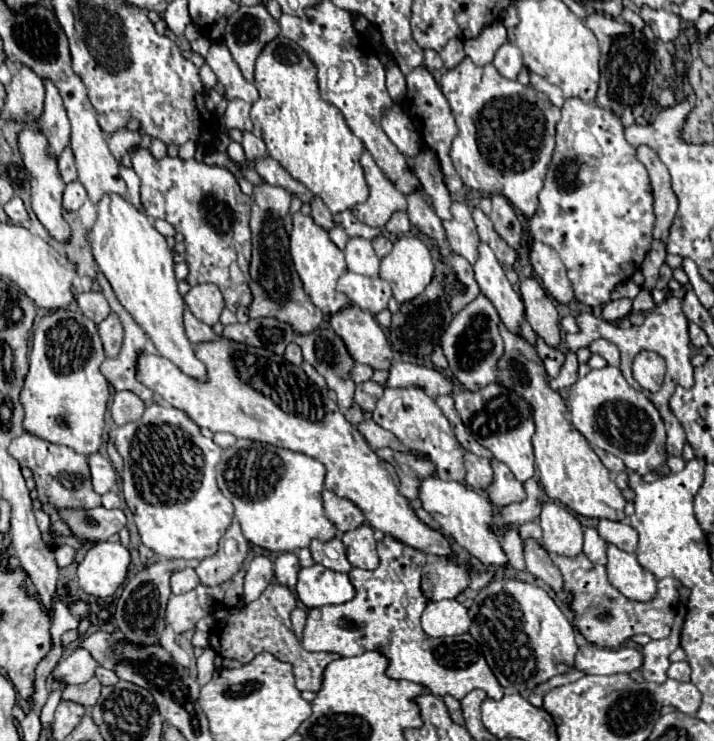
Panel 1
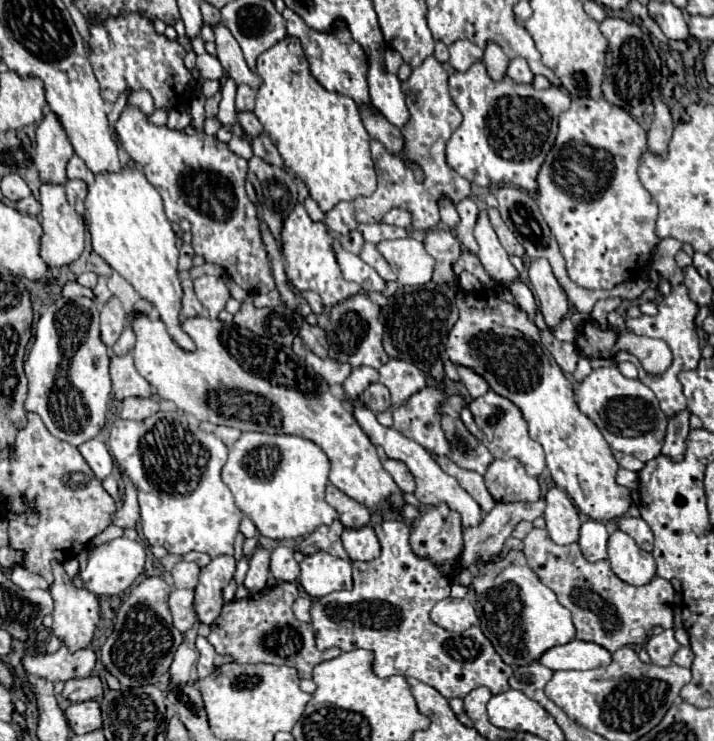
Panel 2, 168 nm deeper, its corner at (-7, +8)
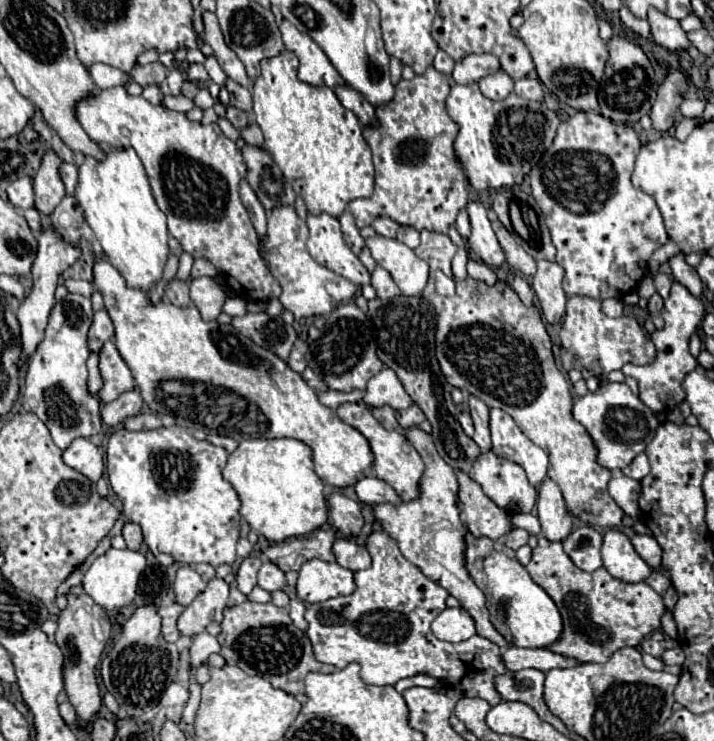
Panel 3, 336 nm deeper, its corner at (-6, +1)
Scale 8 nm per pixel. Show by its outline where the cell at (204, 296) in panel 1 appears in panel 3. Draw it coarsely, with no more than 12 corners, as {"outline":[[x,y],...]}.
{"outline":[[212,277],[190,283],[190,299],[204,321],[214,321],[224,291]]}

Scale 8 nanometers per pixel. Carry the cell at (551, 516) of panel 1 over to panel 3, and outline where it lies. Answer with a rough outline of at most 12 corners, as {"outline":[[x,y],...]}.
{"outline":[[544,479],[538,489],[542,535],[562,541],[572,519],[560,487]]}

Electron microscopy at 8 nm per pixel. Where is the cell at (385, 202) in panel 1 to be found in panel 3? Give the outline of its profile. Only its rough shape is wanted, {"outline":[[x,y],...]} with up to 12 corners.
{"outline":[[434,67],[396,85],[362,129],[374,195],[358,227],[390,217],[448,233],[468,203]]}

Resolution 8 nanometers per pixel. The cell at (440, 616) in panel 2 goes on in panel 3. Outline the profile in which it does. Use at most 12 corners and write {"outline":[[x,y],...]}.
{"outline":[[462,607],[444,609],[432,631],[458,643],[476,635],[474,619]]}

